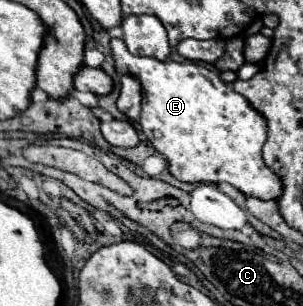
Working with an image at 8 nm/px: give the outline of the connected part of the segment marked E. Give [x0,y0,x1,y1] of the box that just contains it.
[111,39,283,201]

